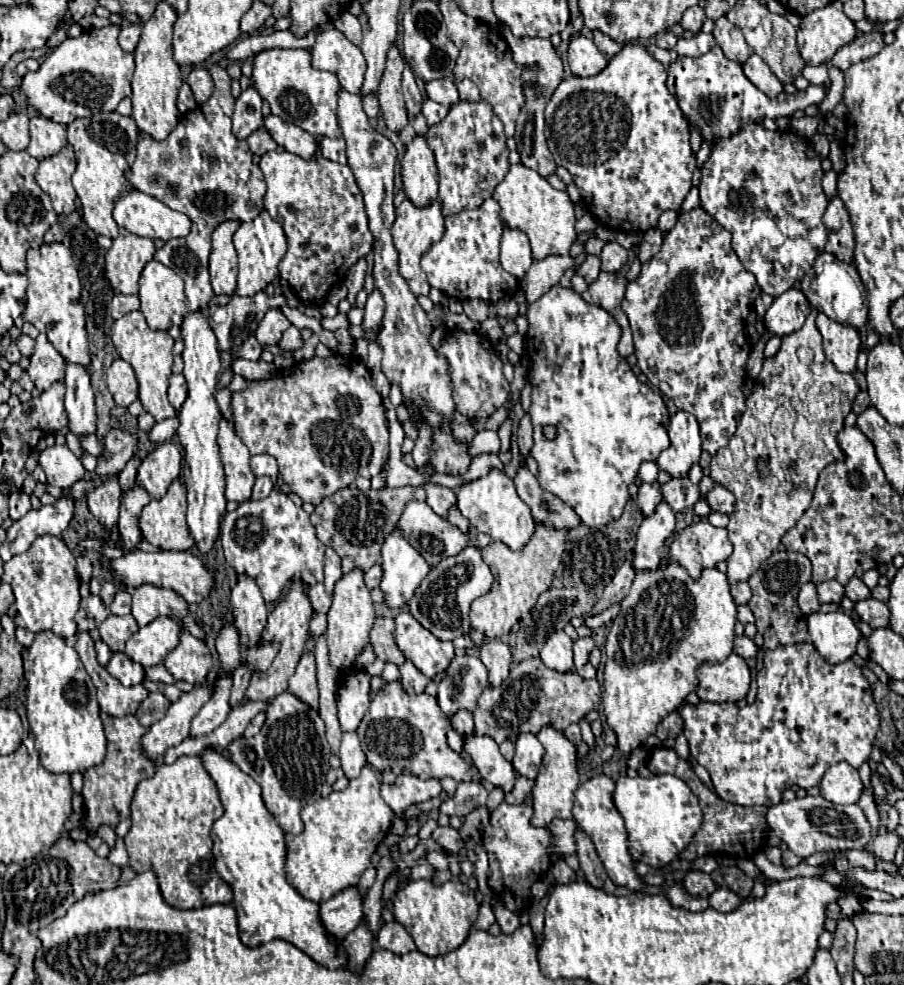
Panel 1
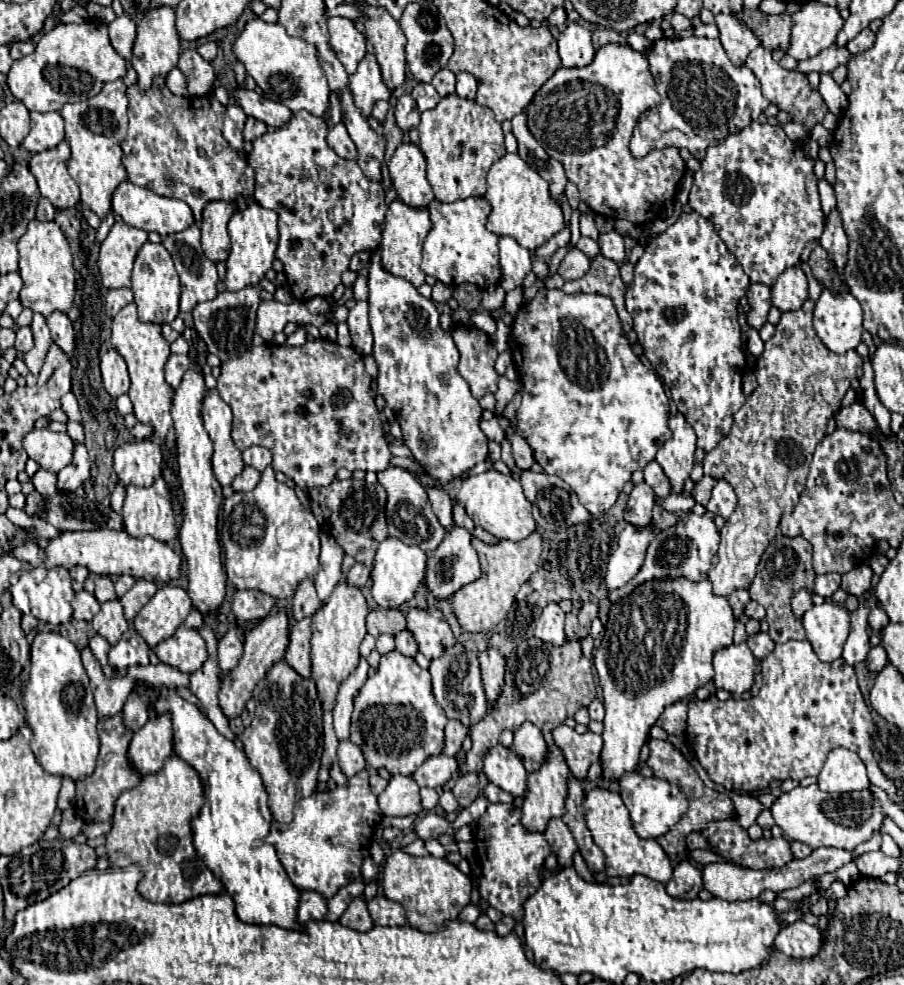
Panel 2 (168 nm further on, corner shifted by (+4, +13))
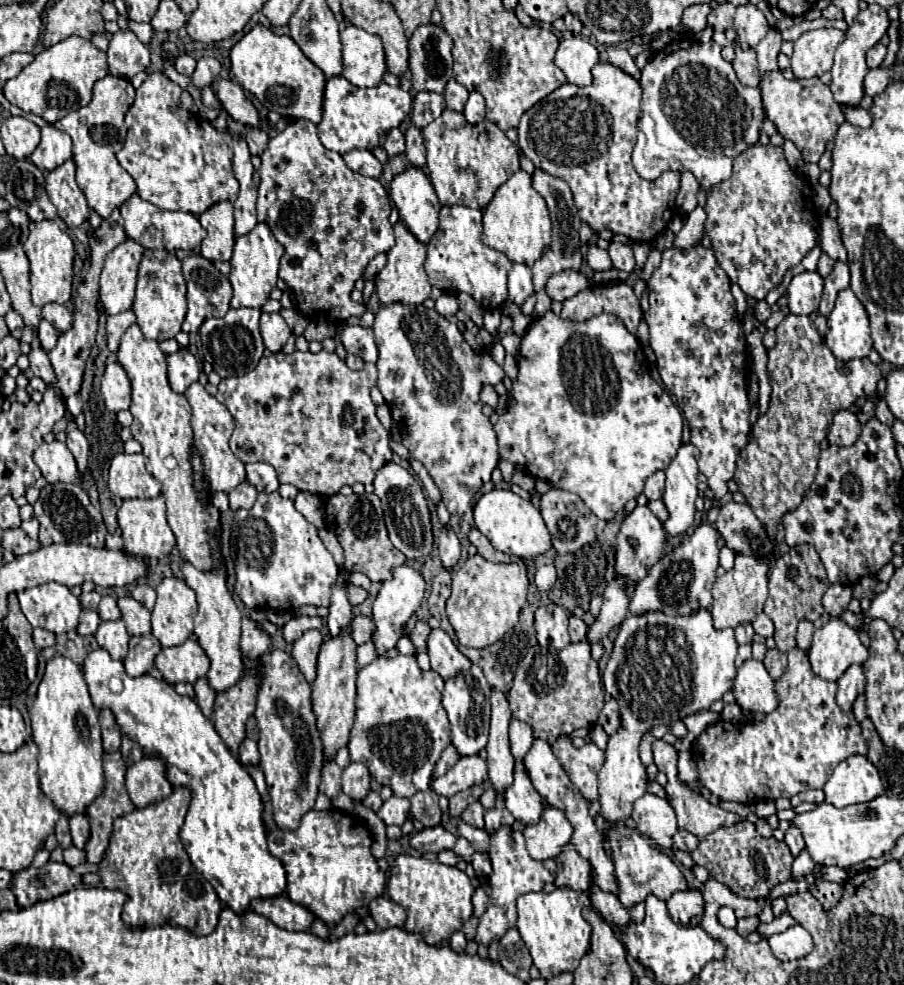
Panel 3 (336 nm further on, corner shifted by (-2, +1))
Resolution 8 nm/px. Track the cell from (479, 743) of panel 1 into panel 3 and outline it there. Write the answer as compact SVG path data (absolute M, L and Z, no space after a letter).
M515 772L515 782L505 790L503 798L505 798L507 810L521 824L531 826L531 824L539 822L543 808L545 808L545 800L535 792L535 788L525 772Z

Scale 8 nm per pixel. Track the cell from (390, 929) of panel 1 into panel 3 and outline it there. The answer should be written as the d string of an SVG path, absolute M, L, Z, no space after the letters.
M383 896L369 902L369 914L381 930L393 928L393 926L401 928L405 924L405 910L399 904L395 904L393 900L383 898Z

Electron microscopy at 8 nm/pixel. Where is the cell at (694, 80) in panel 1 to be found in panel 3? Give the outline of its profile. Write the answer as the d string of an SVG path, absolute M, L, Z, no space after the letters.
M677 42L665 50L651 56L641 70L641 116L639 116L639 140L633 148L633 166L637 174L645 180L657 180L663 172L693 172L697 182L705 192L711 192L715 184L727 180L731 172L731 162L739 152L747 150L759 140L761 124L765 118L761 92L755 88L741 86L731 62L723 60L721 46L717 42Z

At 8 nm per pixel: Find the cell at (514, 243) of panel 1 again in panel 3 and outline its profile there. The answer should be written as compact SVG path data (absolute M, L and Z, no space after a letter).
M513 264L509 272L509 300L521 306L533 294L531 268L525 264Z

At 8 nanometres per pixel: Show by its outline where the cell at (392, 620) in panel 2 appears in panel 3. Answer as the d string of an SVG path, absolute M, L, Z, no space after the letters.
M355 616L353 620L351 620L351 638L355 640L355 644L365 644L365 642L369 642L371 640L371 636L373 636L373 630L375 630L375 626L373 626L373 620L371 618L367 618L367 616Z

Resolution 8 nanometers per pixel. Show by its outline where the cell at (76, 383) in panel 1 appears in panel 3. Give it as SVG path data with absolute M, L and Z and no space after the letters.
M45 304L41 310L43 310L43 318L49 320L59 332L65 332L65 330L71 328L73 316L71 316L67 306L63 306L63 304Z

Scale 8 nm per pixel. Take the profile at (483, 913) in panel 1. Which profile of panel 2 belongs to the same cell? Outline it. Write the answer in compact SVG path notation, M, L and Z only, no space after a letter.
M469 904L469 906L465 906L465 908L461 910L459 920L463 920L463 922L475 922L479 916L481 916L481 908L475 906L475 904Z

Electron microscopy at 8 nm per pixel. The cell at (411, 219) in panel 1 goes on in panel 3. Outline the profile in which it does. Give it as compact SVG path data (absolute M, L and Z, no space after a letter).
M403 222L395 224L395 240L397 244L387 252L387 266L377 274L377 296L381 306L403 302L407 306L417 306L431 294L431 284L423 270L423 262L427 256L427 246L421 244L405 226Z

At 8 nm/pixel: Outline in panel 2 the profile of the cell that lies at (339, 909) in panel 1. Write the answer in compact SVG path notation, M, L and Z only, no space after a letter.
M301 892L297 916L303 924L313 922L313 920L323 922L325 912L327 912L327 900L319 892Z

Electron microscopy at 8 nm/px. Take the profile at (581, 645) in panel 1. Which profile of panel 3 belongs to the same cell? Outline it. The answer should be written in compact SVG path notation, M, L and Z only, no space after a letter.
M573 616L569 618L569 636L571 636L571 642L581 642L587 634L587 624L579 618L579 616Z

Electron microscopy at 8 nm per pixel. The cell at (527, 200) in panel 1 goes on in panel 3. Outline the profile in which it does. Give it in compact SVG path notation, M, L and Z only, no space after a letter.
M525 170L515 172L503 186L497 188L493 200L483 208L483 244L503 252L511 262L533 266L543 256L551 242L551 218L545 200L531 186L531 176Z

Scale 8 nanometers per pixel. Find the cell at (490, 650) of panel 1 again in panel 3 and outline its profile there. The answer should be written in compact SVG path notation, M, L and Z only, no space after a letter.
M493 690L491 694L491 732L487 742L487 764L489 764L489 782L495 788L497 796L503 796L503 792L511 786L513 780L513 756L509 750L509 738L507 728L511 720L507 694Z

